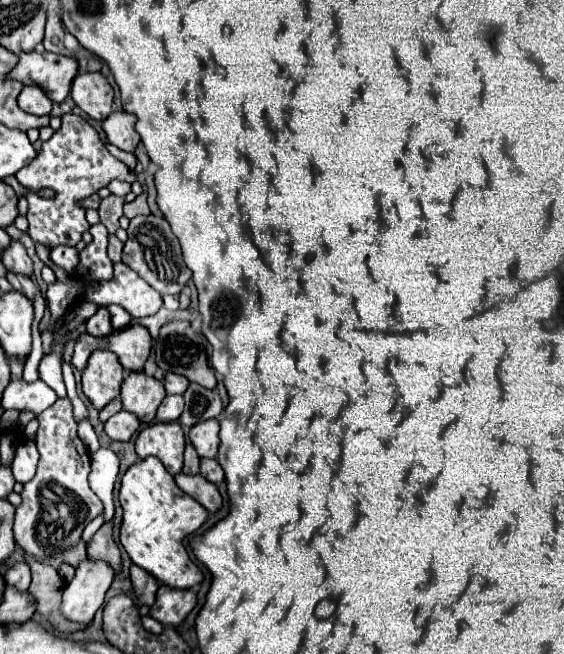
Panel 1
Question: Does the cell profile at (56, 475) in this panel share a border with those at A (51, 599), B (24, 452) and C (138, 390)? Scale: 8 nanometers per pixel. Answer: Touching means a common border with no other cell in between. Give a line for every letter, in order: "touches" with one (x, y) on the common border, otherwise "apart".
A: touches (33, 558)
B: touches (37, 462)
C: apart

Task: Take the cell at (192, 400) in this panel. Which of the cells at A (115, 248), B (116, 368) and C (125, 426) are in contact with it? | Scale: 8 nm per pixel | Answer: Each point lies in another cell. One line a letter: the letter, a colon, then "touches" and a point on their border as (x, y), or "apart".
A: apart
B: apart
C: apart

